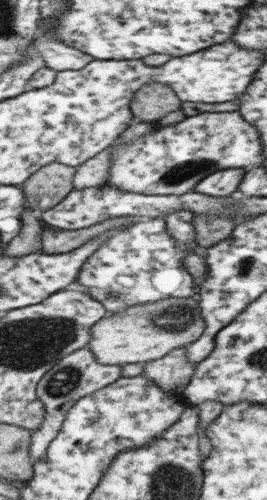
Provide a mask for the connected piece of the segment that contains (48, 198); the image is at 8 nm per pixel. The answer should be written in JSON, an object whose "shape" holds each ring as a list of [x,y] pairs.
{"shape":[[[56,161],[41,166],[21,185],[26,206],[39,213],[62,202],[74,189],[75,172],[75,167]]]}

